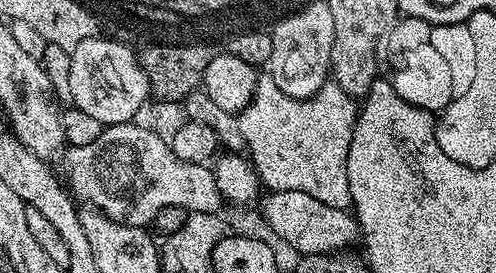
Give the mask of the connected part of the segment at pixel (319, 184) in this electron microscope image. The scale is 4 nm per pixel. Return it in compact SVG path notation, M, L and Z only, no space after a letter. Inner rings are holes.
M269 75L259 76L256 83L256 91L252 95L252 99L248 103L248 107L244 107L242 112L237 114L238 126L240 127L240 135L242 136L242 144L245 152L248 154L249 160L252 162L255 172L258 175L258 180L267 190L271 190L273 185L278 185L278 191L302 191L306 189L305 194L312 196L315 199L320 199L321 203L326 203L330 207L349 210L350 204L350 188L348 187L348 147L352 147L352 131L354 124L358 118L359 106L356 104L355 98L348 95L348 91L344 91L344 87L327 83L320 87L320 91L316 91L316 95L311 97L303 97L301 99L292 95L284 95L284 91L280 91L280 87L276 87L276 83Z

